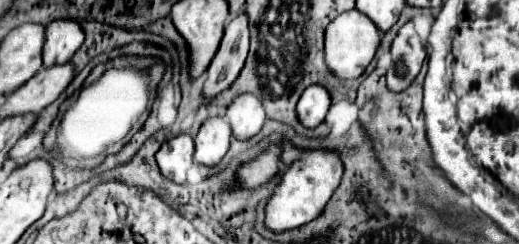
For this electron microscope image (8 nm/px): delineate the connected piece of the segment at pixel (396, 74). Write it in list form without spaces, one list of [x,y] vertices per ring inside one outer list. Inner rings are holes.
[[[406,22],[398,30],[398,36],[392,42],[390,54],[392,54],[394,64],[388,70],[386,80],[388,80],[390,90],[398,92],[412,84],[412,80],[418,76],[426,58],[426,46],[416,34],[412,22]]]

